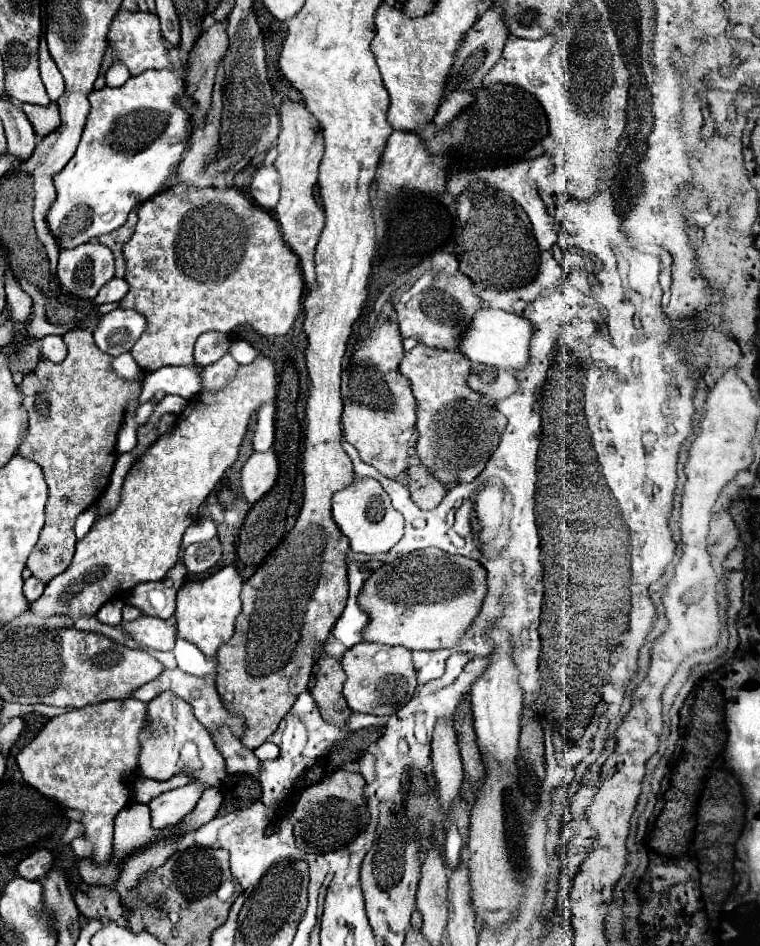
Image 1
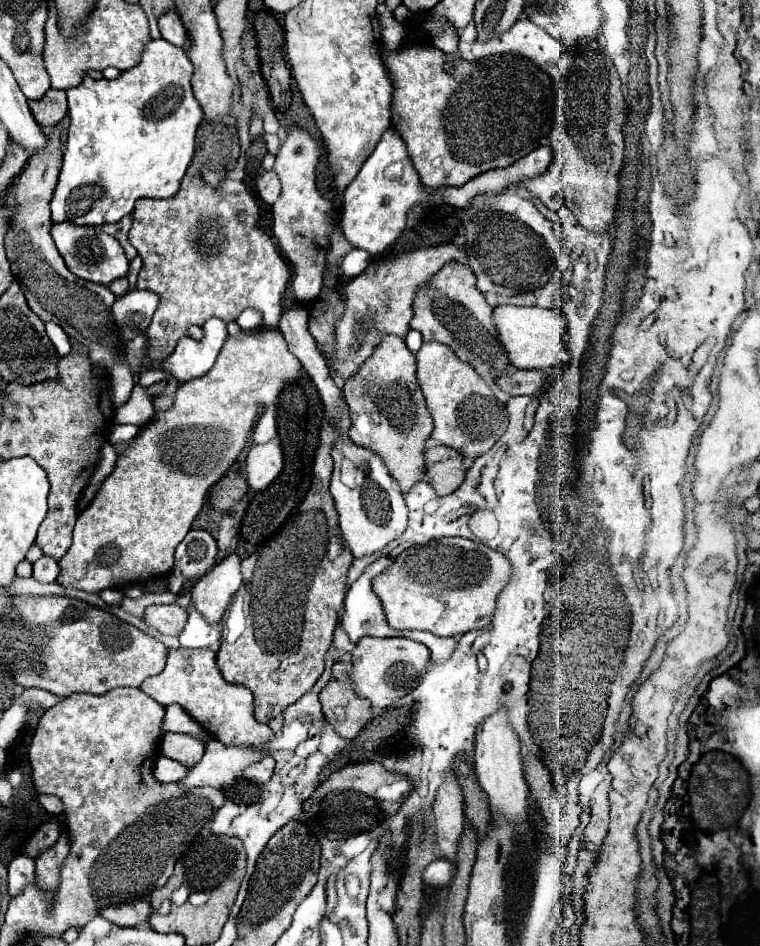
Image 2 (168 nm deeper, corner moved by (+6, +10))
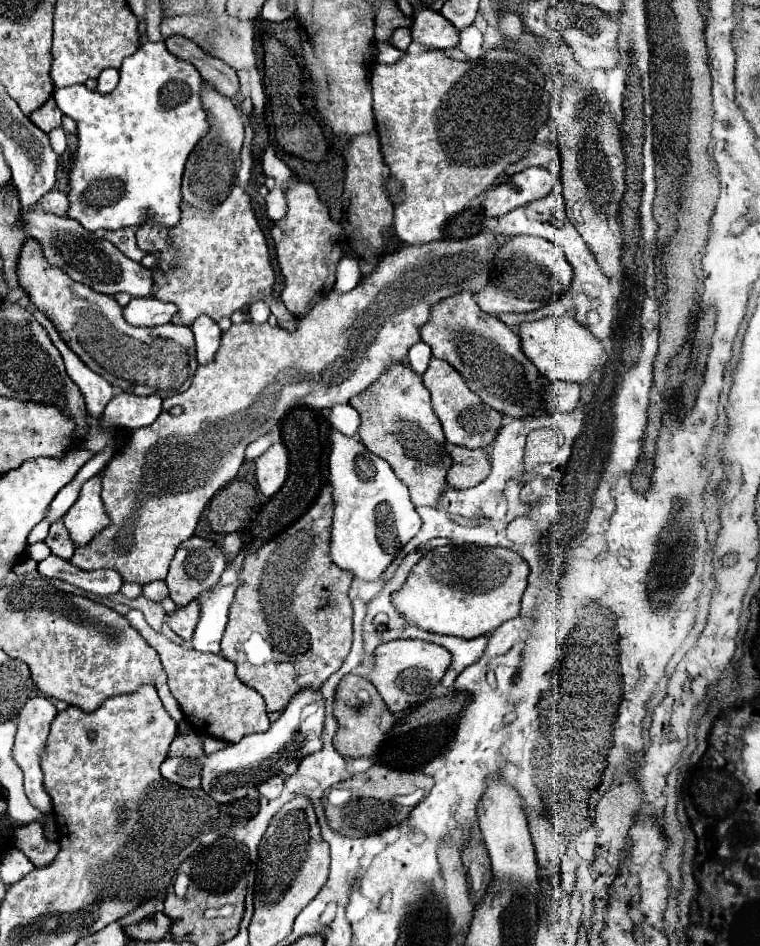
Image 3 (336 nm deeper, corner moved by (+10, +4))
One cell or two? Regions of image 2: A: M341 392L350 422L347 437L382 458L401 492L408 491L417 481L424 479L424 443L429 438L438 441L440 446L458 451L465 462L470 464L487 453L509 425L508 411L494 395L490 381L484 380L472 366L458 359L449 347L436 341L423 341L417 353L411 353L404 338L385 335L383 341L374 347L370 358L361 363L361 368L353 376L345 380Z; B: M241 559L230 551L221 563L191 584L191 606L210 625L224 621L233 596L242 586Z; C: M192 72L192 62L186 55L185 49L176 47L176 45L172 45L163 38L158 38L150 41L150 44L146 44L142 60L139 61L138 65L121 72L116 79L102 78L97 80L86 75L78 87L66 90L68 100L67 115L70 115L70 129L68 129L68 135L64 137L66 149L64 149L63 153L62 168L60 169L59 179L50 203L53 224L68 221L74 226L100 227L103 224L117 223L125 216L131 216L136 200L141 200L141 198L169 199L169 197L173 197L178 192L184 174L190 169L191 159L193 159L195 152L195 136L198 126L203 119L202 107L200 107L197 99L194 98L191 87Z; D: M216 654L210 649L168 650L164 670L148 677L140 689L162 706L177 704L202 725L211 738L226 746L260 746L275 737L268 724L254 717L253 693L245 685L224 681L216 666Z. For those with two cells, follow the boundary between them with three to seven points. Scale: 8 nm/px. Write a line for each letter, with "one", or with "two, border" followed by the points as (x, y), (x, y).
A: two, border (415, 353), (415, 376), (423, 396), (425, 408), (432, 422), (430, 437)
B: one
C: one
D: one

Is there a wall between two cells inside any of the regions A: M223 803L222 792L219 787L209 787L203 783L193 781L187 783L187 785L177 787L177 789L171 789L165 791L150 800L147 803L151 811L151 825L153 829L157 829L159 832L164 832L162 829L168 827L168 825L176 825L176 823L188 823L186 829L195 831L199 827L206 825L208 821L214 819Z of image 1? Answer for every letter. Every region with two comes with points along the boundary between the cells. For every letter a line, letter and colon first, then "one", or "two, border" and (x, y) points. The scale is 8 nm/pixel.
A: two, border (207, 788), (199, 797), (192, 811), (184, 818), (185, 820)

